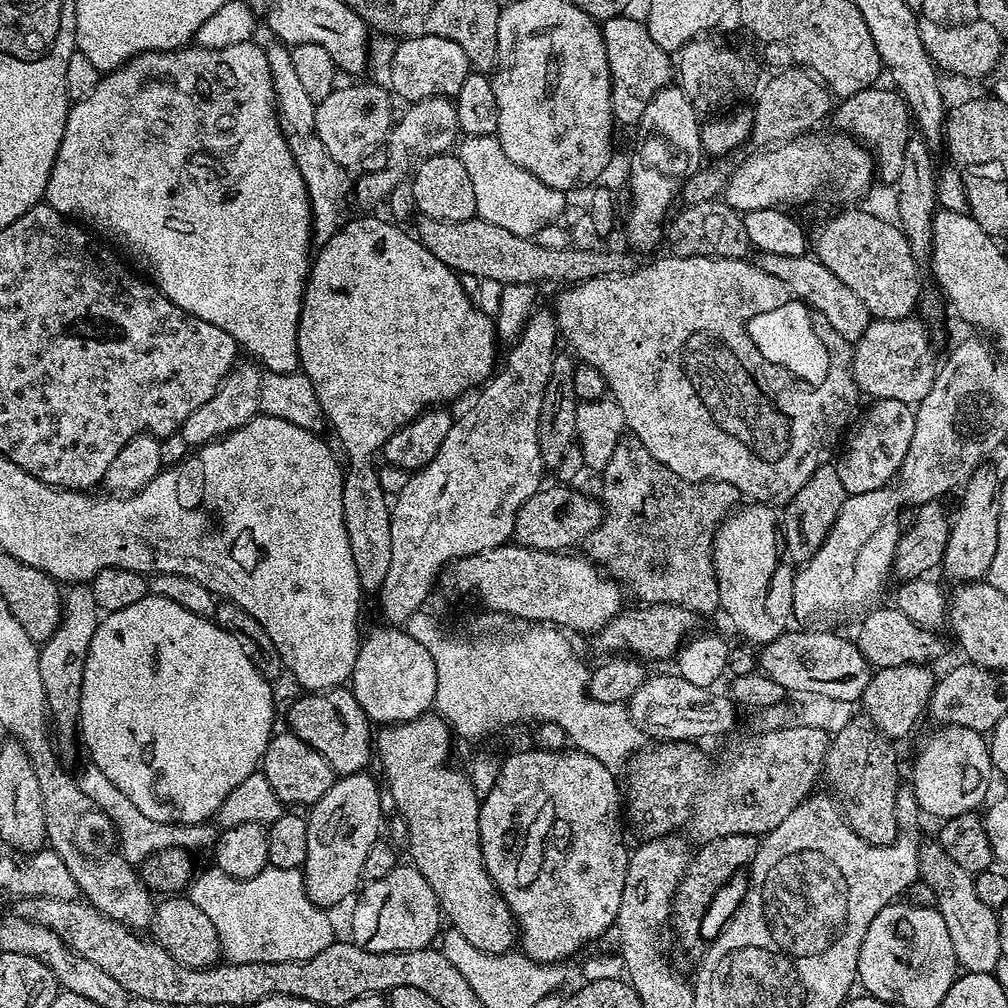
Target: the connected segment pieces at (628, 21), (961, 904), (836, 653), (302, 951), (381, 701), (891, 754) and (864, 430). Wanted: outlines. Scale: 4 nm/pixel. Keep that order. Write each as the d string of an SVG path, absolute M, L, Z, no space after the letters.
M632 14L615 16L603 21L602 31L612 79L610 90L612 119L617 125L639 125L650 98L654 98L654 94L658 94L673 83L673 57L666 50L662 50L662 46L658 46L656 39L648 32L647 23L640 21L639 24Z
M939 842L921 843L920 879L934 890L936 911L942 914L946 922L946 931L950 934L950 943L954 946L956 963L964 972L986 974L995 973L996 967L1002 963L1000 943L998 942L997 909L986 906L982 898L978 898L973 873L962 870L946 850L942 850Z
M826 628L805 629L802 632L789 629L764 644L758 652L759 671L790 694L811 692L851 703L859 701L869 684L872 668L855 641Z
M209 866L193 879L186 895L214 922L223 959L234 964L309 960L334 943L328 933L329 913L308 897L299 868L269 866L254 878L239 880Z
M383 627L361 639L350 681L358 706L366 710L368 719L376 726L401 724L425 715L434 705L437 685L434 658L426 646L410 638L403 627Z
M851 722L829 739L826 758L824 759L824 766L822 769L823 779L825 781L828 779L829 782L832 783L833 790L831 789L831 791L834 793L835 799L838 801L843 811L844 818L847 820L849 826L851 826L852 829L867 842L867 844L873 844L874 846L886 846L887 844L892 844L896 841L898 835L898 825L896 823L896 794L902 787L902 781L896 777L896 752L892 749L892 744L893 741L889 739L889 737L884 736L877 728L873 728L871 724L867 722L861 722L861 724L858 724L858 722Z
M894 399L871 401L864 414L851 425L835 468L847 495L869 493L887 487L900 471L914 436L915 411L911 405Z

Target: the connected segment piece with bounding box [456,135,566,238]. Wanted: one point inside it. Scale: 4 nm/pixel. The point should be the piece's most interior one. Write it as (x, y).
(506, 195)

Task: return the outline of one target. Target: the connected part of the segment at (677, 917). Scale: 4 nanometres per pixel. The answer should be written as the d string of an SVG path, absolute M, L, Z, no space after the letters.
M726 834L726 838L714 838L710 842L699 845L691 853L688 869L685 870L680 885L672 899L671 927L674 929L674 936L680 939L684 948L701 947L700 944L700 923L712 904L712 899L720 892L720 887L735 874L739 868L747 869L752 859L758 854L760 840L750 834Z

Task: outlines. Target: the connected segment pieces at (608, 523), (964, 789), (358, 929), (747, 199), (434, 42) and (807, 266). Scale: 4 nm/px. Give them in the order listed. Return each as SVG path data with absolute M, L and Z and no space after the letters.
M631 434L625 435L618 446L614 446L614 454L610 454L610 462L606 462L602 476L604 485L598 496L604 517L587 536L587 559L623 585L629 597L637 596L641 605L673 604L697 614L716 612L720 602L712 544L720 522L741 503L740 491L730 486L730 482L721 480L678 478L674 470L666 470L666 466L662 466L662 462L658 462L658 458L654 458L654 454L650 454L650 450Z
M946 724L937 729L921 746L912 764L910 787L921 813L929 812L946 821L951 816L976 812L989 799L988 783L994 777L994 769L989 741L981 733L961 724Z
M398 866L386 878L369 880L359 889L352 908L351 943L371 952L405 952L429 947L441 935L438 898L420 871L414 866L407 867Z
M816 130L805 132L784 144L753 151L753 156L735 165L728 185L724 187L724 203L743 214L750 210L800 204L814 199L816 192L823 188L829 188L840 200L862 199L874 181L872 153L851 135L819 136L818 133Z
M410 36L401 39L397 44L400 45L393 50L392 61L388 64L387 83L391 91L397 97L400 95L404 102L415 102L435 96L455 98L458 90L462 90L462 82L466 82L470 65L458 42L450 42L450 38Z
M762 252L758 256L758 267L766 274L781 280L789 297L795 298L801 304L807 304L811 311L826 314L826 322L830 322L830 326L834 326L834 330L849 342L859 340L870 323L866 306L862 306L862 298L858 298L858 294L854 294L854 290L845 286L835 274L830 274L830 270L826 270L826 266L822 266L822 262L818 262L815 256L783 256Z

